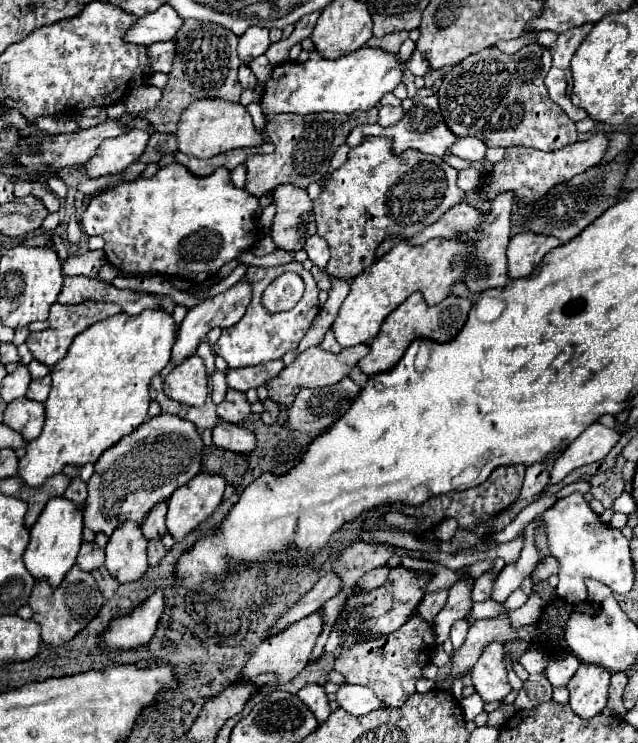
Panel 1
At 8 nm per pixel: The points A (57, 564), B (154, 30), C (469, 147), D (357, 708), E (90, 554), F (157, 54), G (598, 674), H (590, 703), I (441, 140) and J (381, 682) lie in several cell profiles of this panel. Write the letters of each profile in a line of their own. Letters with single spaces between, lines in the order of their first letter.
A
B
C
D
E
F
G H
I
J

